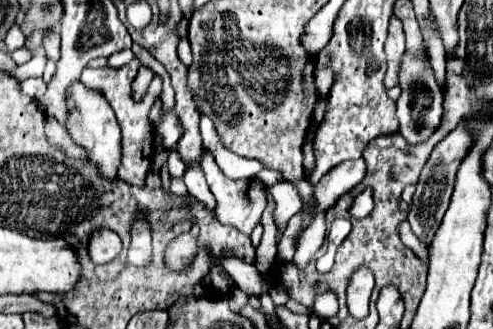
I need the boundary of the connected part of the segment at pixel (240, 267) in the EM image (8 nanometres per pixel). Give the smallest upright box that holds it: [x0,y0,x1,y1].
[223,258,265,297]

